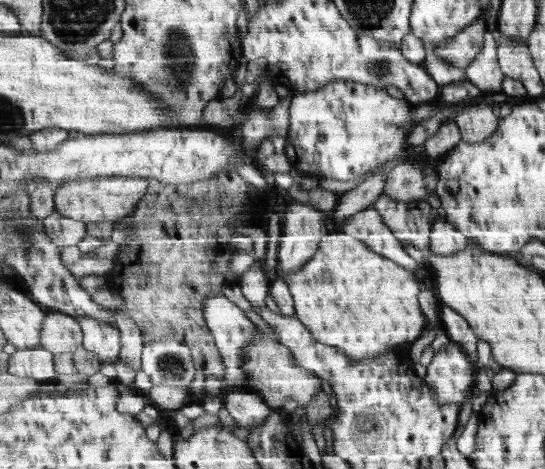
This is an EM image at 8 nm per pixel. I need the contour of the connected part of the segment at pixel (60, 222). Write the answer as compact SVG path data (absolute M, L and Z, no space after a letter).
M57 210L43 222L49 239L59 248L79 244L87 237L84 222L69 219Z

